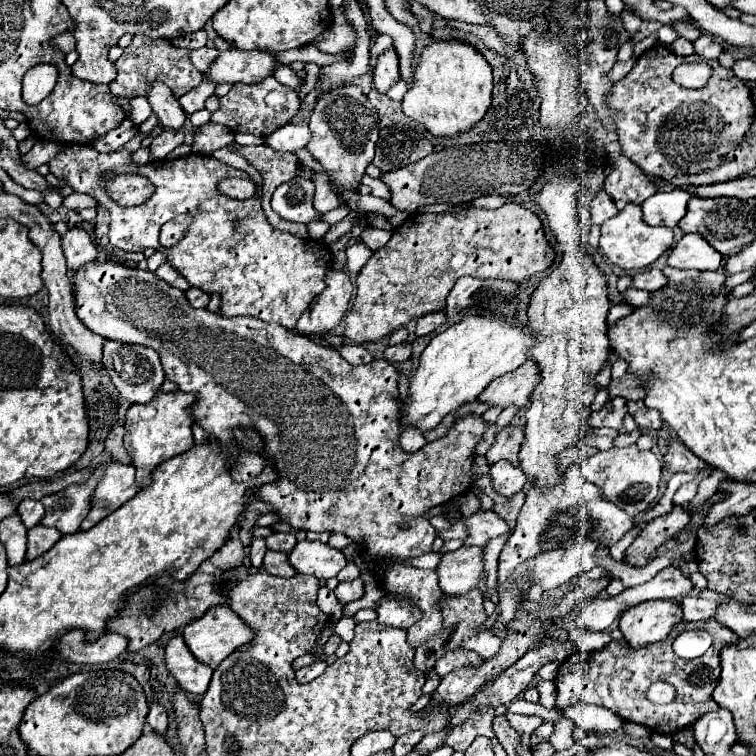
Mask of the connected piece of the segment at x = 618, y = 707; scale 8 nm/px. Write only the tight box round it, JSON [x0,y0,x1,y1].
[555,619,737,735]

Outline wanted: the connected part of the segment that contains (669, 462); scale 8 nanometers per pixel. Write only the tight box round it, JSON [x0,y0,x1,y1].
[663,441,705,473]

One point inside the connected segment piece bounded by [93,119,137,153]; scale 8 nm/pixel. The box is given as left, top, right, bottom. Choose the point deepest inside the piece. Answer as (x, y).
(115, 139)

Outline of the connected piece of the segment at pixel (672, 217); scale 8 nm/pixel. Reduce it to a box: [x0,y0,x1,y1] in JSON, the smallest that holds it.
[641,189,691,229]

